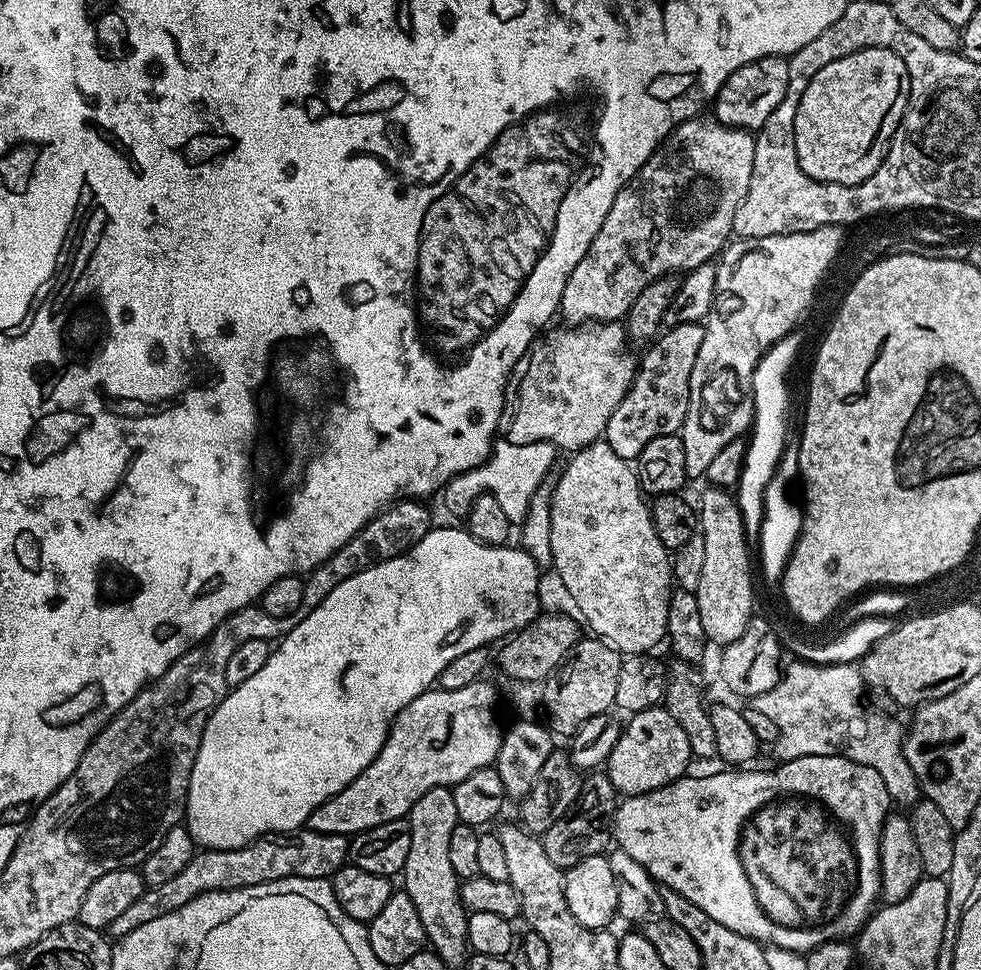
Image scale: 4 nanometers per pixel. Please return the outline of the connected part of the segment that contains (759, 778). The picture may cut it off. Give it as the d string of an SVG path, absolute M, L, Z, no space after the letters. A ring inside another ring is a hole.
M803 756L802 758L785 760L777 763L775 766L777 768L760 768L757 772L748 772L752 770L724 770L728 772L712 772L709 776L685 774L680 779L675 780L673 784L667 784L658 790L650 790L646 794L638 794L637 796L621 799L616 805L616 812L612 816L612 840L619 851L630 854L630 858L634 858L634 862L638 862L643 866L652 875L652 879L657 884L682 894L682 898L690 898L690 902L694 902L694 906L698 906L698 910L706 910L706 914L710 918L714 918L714 922L722 922L722 926L726 926L729 930L734 930L734 934L742 934L746 938L758 941L762 946L771 945L774 948L794 950L801 954L807 954L831 940L855 937L877 907L880 900L880 835L884 829L884 819L890 815L890 808L888 808L890 797L886 790L886 782L882 782L882 774L878 774L878 770L874 770L870 766L862 766L858 762L846 759L845 756Z

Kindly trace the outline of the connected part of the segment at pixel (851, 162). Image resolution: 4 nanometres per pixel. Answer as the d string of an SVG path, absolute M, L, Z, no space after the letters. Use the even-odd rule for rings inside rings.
M863 48L846 58L822 66L810 86L802 90L798 110L794 114L794 150L798 150L798 166L818 182L854 186L866 182L888 155L888 141L897 130L898 118L906 111L906 73L902 58L885 48Z

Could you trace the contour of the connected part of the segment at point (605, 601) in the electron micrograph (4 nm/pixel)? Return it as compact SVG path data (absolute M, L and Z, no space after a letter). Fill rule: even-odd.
M607 442L578 448L567 459L560 481L552 488L551 567L556 568L561 586L576 603L575 611L593 637L612 645L625 657L651 653L651 648L668 635L668 607L674 577L669 549L658 538L637 469L629 461L618 458Z

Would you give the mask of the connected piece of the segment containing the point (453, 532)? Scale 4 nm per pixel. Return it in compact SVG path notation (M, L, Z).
M434 526L417 544L405 550L400 556L389 560L379 560L371 564L366 570L346 578L346 582L338 582L318 606L307 609L297 619L296 625L272 648L270 658L266 658L266 666L258 670L258 674L246 678L246 682L235 685L228 695L221 700L220 705L210 714L210 718L204 727L202 742L198 746L196 761L190 774L188 783L188 802L186 805L186 827L193 840L201 849L213 848L214 850L234 850L247 844L253 844L261 838L271 837L273 834L291 834L303 829L307 825L310 814L322 806L330 798L334 798L382 750L382 746L388 737L388 731L392 729L392 723L398 718L398 714L414 698L418 698L424 692L429 691L439 681L442 670L470 650L488 648L505 638L522 631L530 622L534 622L541 615L540 608L540 572L541 565L529 552L519 546L508 548L507 543L487 544L478 542L463 527L440 528Z

